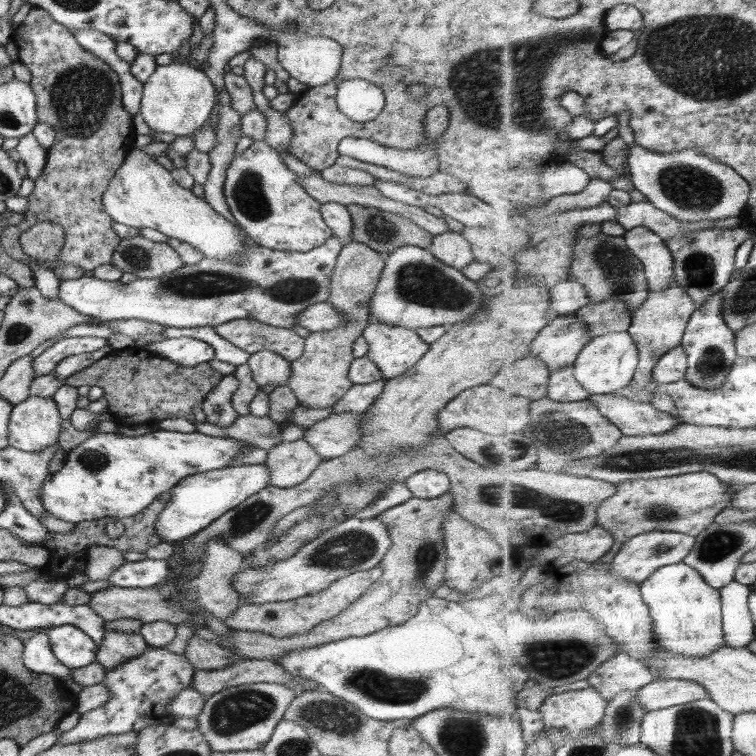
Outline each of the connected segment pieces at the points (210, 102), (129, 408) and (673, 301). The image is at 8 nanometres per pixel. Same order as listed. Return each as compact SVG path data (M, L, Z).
M172 62L158 65L152 76L143 83L139 113L144 122L156 132L190 136L207 122L216 104L216 98L217 92L204 70L191 64Z
M134 345L113 349L88 368L65 378L63 384L76 388L103 388L103 397L108 400L107 410L118 425L134 426L149 422L158 424L167 418L185 418L196 425L207 422L202 411L202 402L222 377L208 362L190 367L182 366Z
M677 279L672 282L672 288L664 292L652 291L651 298L638 308L629 330L641 352L639 371L632 382L637 389L645 389L652 382L656 365L664 354L683 344L689 322L698 309L694 298L678 284Z

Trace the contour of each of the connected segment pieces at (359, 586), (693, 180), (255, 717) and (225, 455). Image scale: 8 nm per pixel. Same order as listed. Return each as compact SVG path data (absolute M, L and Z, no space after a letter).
M376 566L370 570L362 570L335 580L328 588L300 598L282 602L268 602L264 604L241 604L232 616L222 621L230 629L242 631L259 631L274 637L290 637L310 631L314 625L320 624L336 616L351 602L358 600L372 583L378 582L382 576L382 568Z
M636 142L636 145L630 145L629 149L630 179L634 181L636 189L646 195L657 208L672 214L678 220L684 220L684 222L722 220L723 218L740 216L743 211L747 210L752 194L751 182L728 164L724 164L720 160L714 160L706 154L700 154L694 146L672 154L662 154L648 150L648 148L638 145L638 142Z
M268 682L226 688L206 697L206 704L195 718L198 722L197 729L203 734L212 751L261 750L296 696L286 686Z
M157 429L142 436L124 436L119 431L96 433L69 451L64 466L58 472L48 473L41 488L41 501L52 516L74 524L108 516L121 520L142 512L157 496L169 493L187 476L232 465L241 448L249 445L252 444L245 440L206 436L196 431L182 433Z

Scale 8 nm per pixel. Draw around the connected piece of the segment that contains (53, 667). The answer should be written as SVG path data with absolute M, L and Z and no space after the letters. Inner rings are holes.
M37 630L34 636L23 641L23 646L24 666L28 670L52 675L66 685L66 680L71 676L72 670L56 659L56 654L50 649L51 644L47 630L44 632Z

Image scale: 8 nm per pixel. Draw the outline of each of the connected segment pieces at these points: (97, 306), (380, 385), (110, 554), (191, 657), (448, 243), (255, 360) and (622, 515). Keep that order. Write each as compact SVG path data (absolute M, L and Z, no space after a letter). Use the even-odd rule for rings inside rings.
M334 235L308 252L272 250L248 239L244 261L231 263L203 257L198 264L130 284L83 276L78 280L62 280L58 295L64 304L100 321L136 319L170 328L196 328L250 318L292 328L301 310L330 297L330 282L342 247L340 237Z
M382 378L373 383L353 384L346 394L332 406L332 413L360 414L367 410L376 402L376 399L383 393L385 379Z
M91 544L87 552L86 575L92 582L107 580L112 571L124 562L127 562L125 554L118 549Z
M193 635L188 641L184 656L195 670L216 671L232 667L230 656L217 644Z
M443 232L433 236L432 244L427 248L438 260L452 268L462 270L475 261L471 244L460 233Z
M258 351L247 360L252 378L264 385L284 385L291 375L291 361L272 351Z
M708 471L650 480L627 480L616 485L619 491L599 508L599 525L613 532L617 542L622 543L656 530L672 530L698 537L716 523L717 516L732 506L734 500L727 483Z

